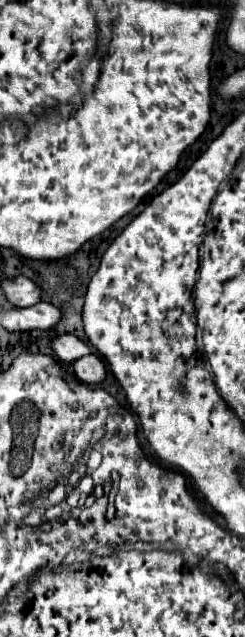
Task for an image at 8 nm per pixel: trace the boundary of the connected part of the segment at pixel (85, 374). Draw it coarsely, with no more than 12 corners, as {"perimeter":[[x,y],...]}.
{"perimeter":[[96,354],[72,362],[76,378],[100,384],[106,368]]}

